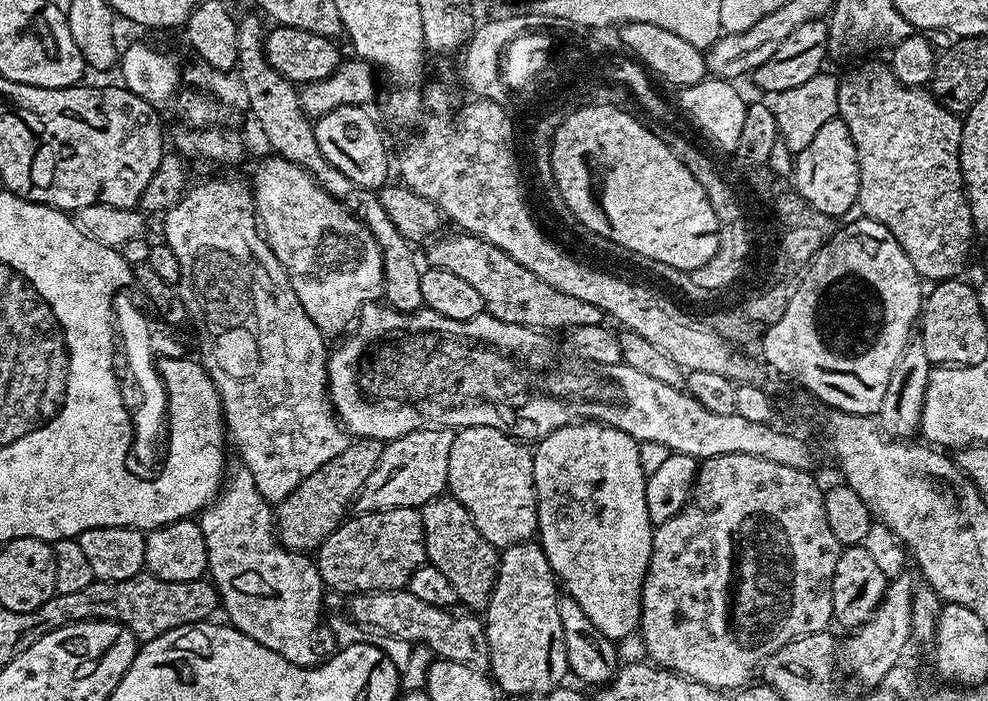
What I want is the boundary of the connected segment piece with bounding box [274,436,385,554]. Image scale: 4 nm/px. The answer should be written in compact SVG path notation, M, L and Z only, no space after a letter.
M369 436L353 439L342 454L335 455L325 465L319 466L318 470L314 470L312 474L306 476L304 481L285 500L279 501L274 508L274 531L280 543L292 552L315 553L319 549L320 543L339 524L344 523L350 509L353 507L357 494L366 482L366 478L370 478L370 474L374 474L374 466L378 466L378 458L382 458L384 445L385 441L375 440Z

